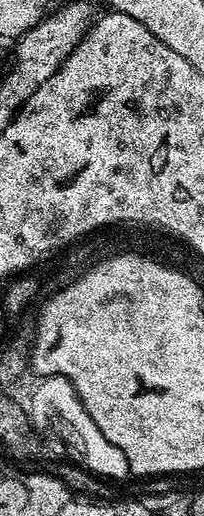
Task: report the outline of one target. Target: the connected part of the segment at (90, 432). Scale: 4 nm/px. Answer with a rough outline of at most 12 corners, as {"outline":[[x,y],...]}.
{"outline":[[64,376],[42,377],[29,396],[28,423],[48,433],[53,415],[81,434],[96,476],[130,475]]}

